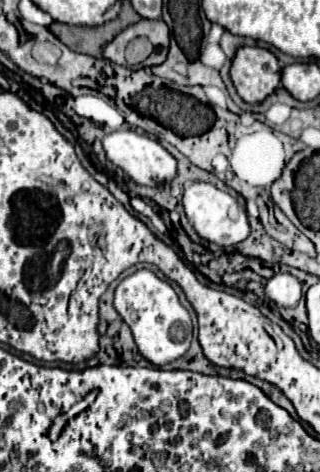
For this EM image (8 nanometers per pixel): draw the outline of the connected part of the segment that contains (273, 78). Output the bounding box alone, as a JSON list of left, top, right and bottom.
[231,46,281,104]

